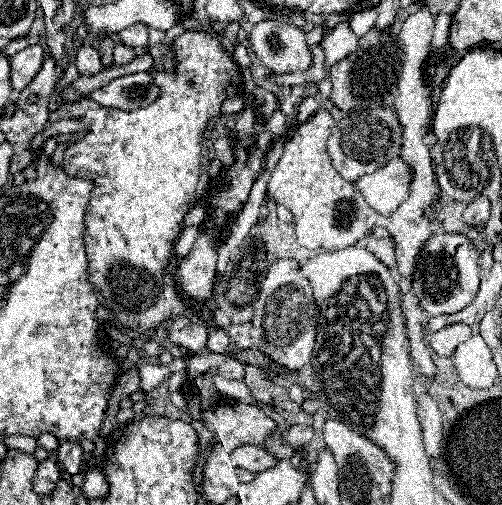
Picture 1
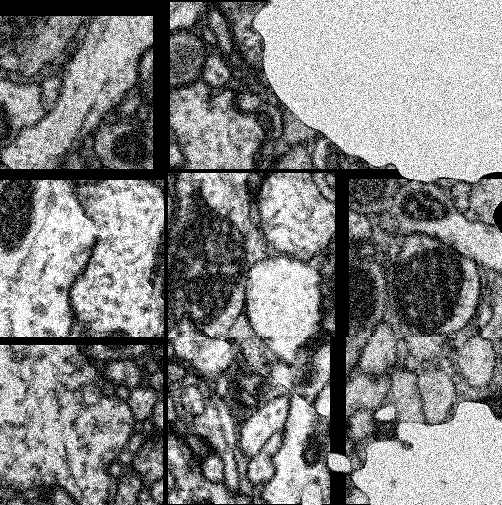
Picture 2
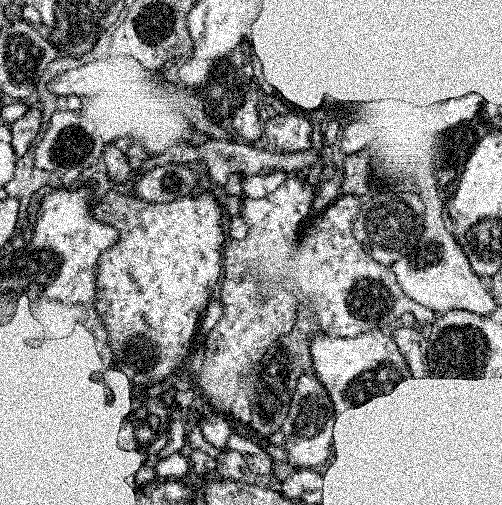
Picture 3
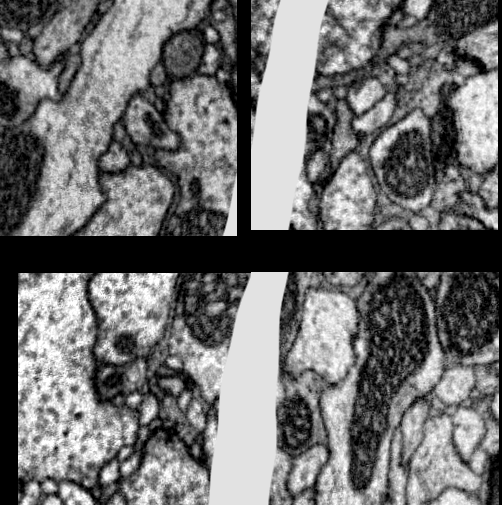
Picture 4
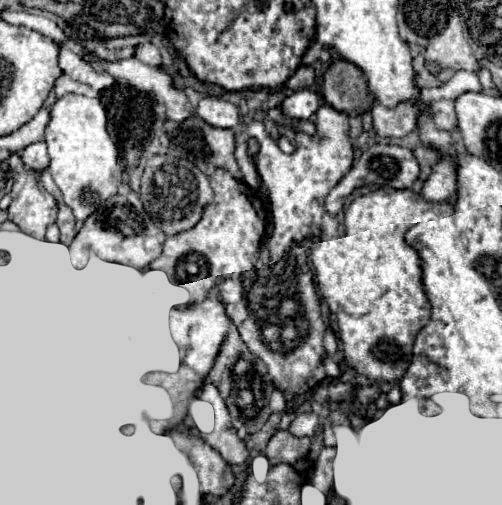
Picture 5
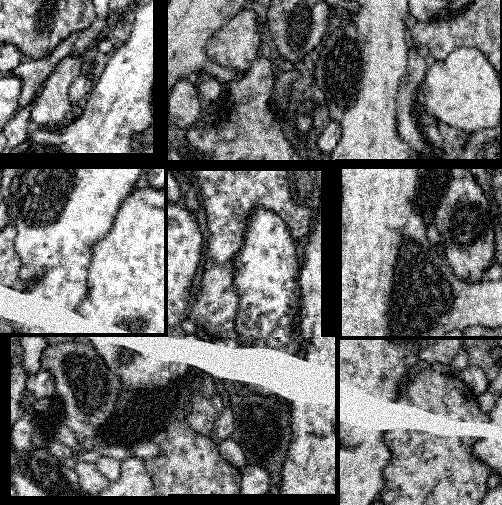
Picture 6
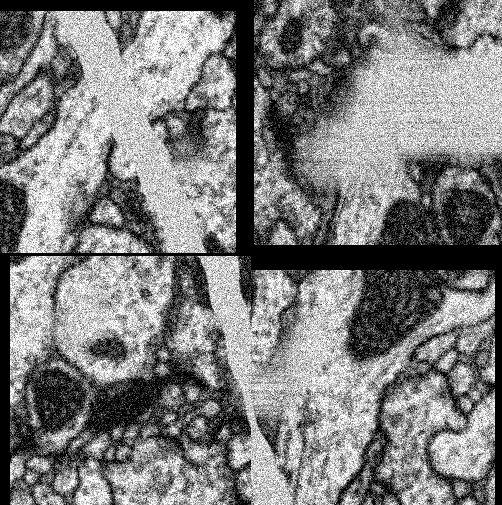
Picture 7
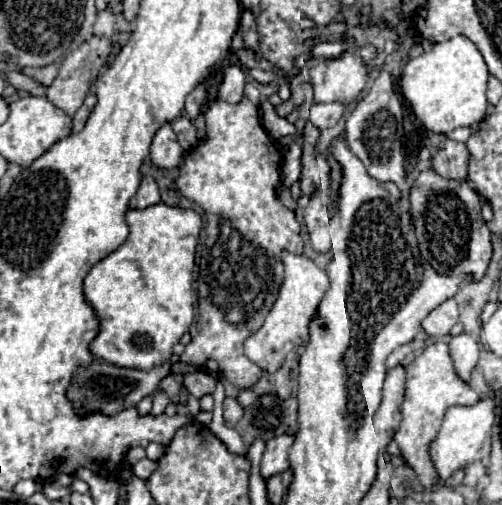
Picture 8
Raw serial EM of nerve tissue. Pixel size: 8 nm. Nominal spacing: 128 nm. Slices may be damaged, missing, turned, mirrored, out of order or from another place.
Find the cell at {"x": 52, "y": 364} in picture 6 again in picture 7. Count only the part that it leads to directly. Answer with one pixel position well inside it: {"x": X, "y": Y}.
{"x": 60, "y": 402}

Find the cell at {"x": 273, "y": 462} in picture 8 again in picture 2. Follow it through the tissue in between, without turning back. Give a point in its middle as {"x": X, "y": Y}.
{"x": 270, "y": 420}

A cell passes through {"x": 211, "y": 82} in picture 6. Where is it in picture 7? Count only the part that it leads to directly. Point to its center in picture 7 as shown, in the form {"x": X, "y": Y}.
{"x": 177, "y": 127}

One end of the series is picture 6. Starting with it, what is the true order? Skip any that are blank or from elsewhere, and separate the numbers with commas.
6, 7, 8, 4, 2, 5, 3, 1

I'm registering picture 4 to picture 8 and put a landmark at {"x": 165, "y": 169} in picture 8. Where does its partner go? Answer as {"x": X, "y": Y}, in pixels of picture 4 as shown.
{"x": 138, "y": 141}

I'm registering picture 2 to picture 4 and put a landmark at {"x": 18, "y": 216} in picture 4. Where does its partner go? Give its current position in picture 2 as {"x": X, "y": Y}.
{"x": 16, "y": 254}

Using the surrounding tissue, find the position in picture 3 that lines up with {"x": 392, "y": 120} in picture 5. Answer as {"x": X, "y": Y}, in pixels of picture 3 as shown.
{"x": 180, "y": 136}

